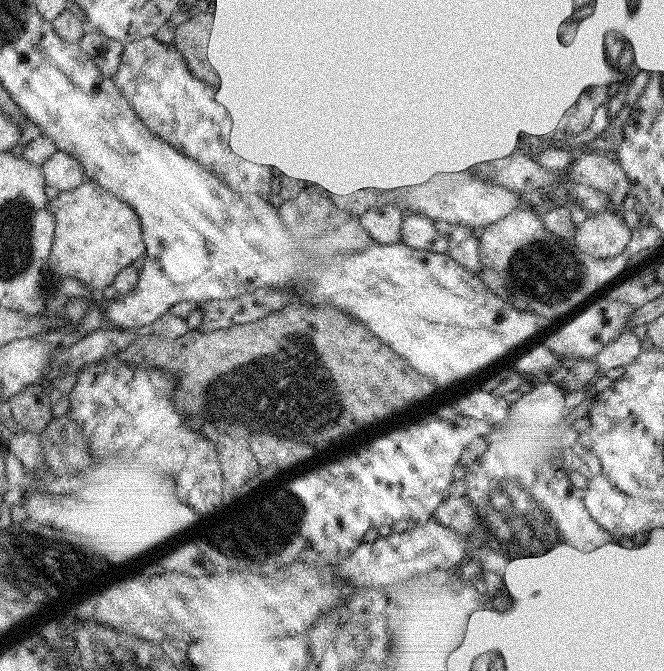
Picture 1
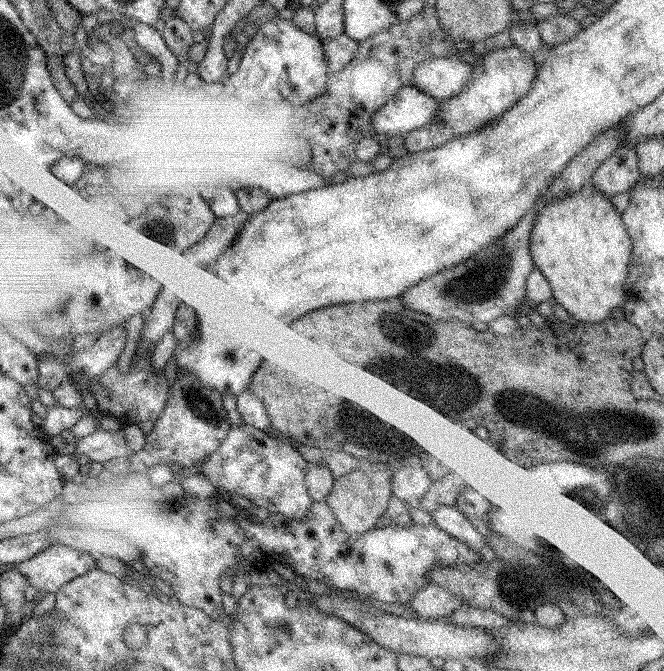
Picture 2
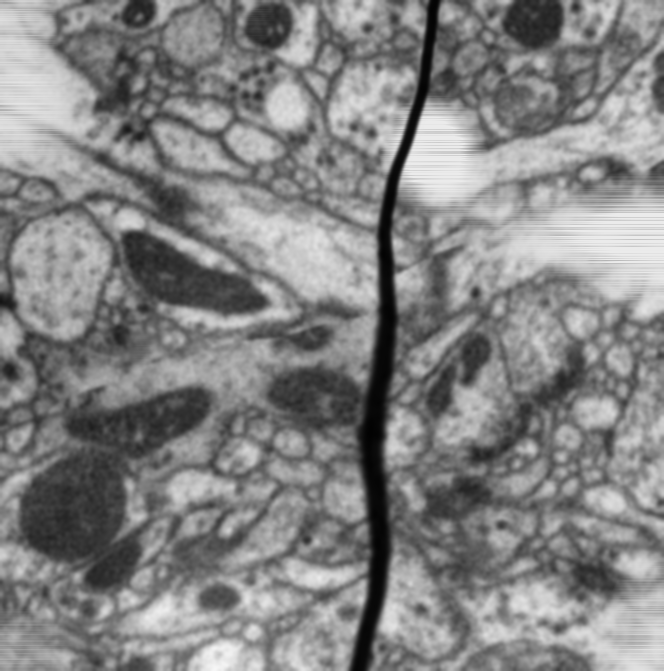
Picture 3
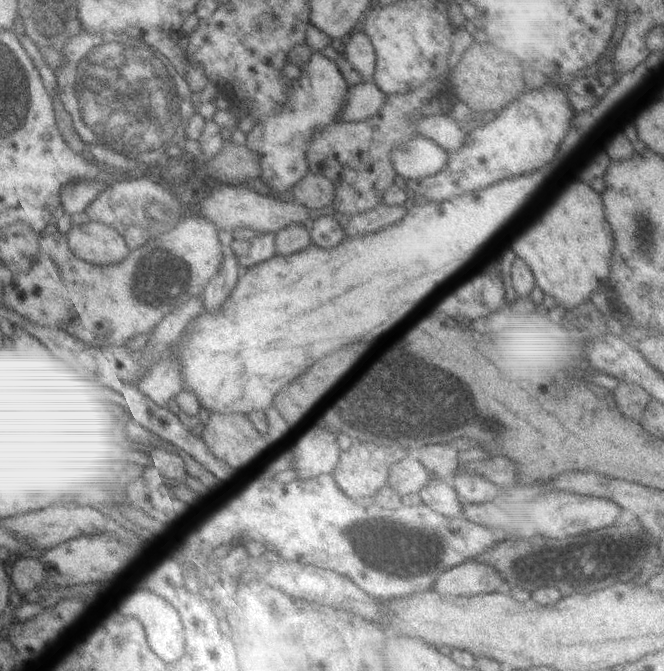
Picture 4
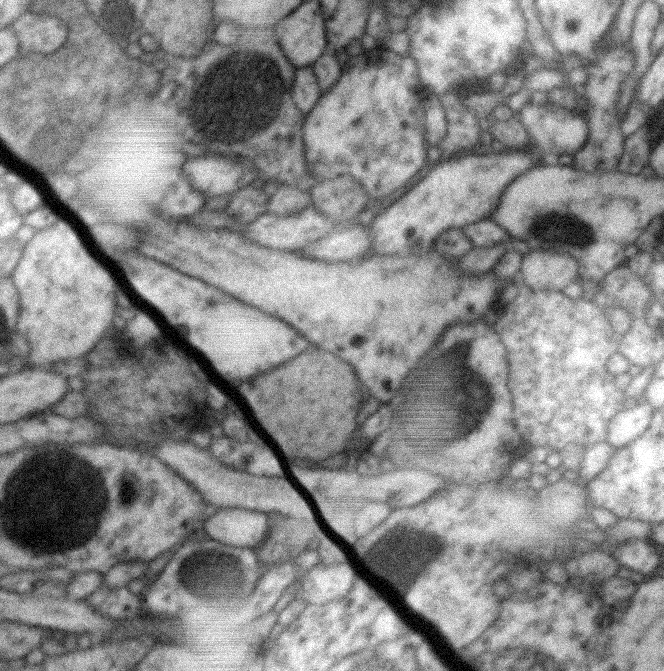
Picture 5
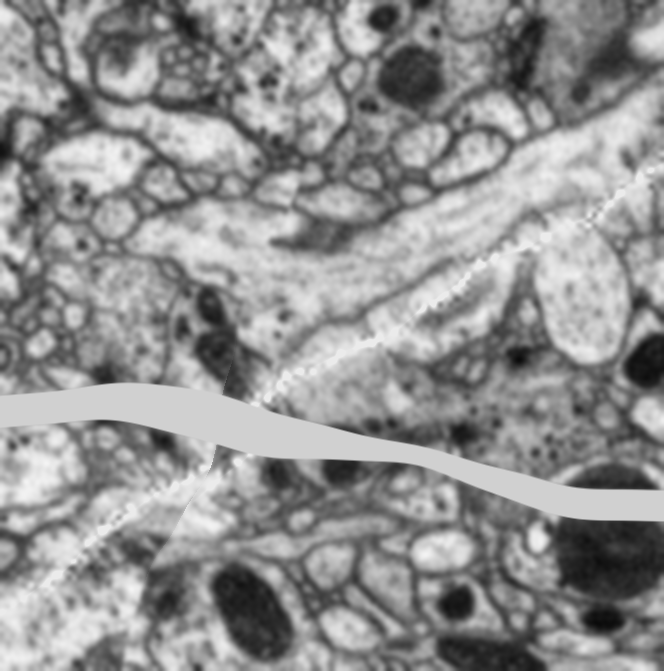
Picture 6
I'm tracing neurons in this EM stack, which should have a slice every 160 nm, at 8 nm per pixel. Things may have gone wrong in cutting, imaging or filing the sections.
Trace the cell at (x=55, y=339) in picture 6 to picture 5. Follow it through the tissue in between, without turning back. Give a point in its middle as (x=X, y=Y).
(x=659, y=391)

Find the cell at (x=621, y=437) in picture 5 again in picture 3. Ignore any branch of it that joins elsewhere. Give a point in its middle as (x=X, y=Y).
(x=596, y=413)

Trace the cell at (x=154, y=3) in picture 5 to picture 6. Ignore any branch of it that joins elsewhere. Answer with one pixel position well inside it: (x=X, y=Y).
(x=474, y=6)

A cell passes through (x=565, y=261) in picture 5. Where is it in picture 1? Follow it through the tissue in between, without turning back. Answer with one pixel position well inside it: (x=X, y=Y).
(x=602, y=236)

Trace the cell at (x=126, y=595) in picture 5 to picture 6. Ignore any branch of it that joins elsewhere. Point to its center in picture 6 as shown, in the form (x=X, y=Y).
(x=561, y=640)

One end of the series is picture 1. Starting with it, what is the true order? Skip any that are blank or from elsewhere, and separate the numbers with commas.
1, 4, 2, 3, 6, 5

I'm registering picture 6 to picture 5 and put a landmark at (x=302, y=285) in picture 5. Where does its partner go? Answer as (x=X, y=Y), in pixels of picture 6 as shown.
(x=355, y=262)

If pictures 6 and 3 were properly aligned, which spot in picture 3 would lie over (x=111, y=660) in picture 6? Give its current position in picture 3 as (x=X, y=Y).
(x=568, y=670)

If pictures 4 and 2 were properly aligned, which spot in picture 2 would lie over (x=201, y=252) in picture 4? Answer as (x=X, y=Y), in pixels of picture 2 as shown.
(x=189, y=207)

